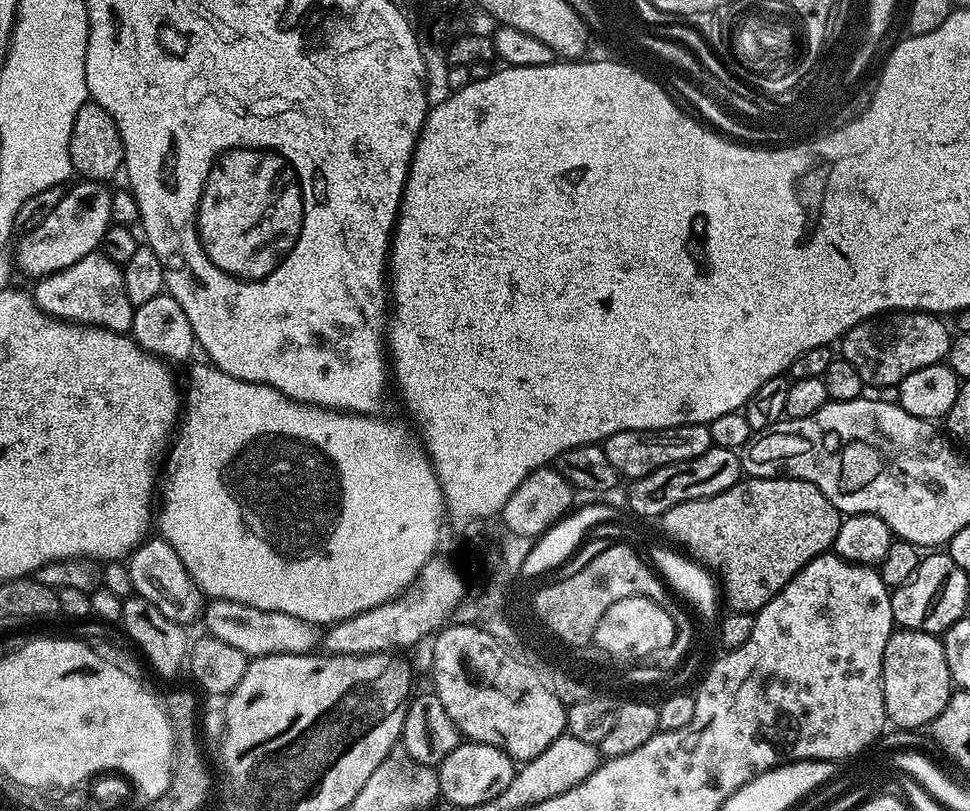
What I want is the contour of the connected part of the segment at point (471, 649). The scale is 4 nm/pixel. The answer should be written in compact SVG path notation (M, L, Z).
M452 622L441 627L434 639L434 691L461 737L501 748L513 760L527 762L565 735L566 706L555 696L549 681L531 663L508 652L484 628Z

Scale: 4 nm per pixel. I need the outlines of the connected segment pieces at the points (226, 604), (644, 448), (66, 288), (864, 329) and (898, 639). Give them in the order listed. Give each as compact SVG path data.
M209 599L202 609L203 631L214 638L222 638L230 646L238 646L242 654L249 658L258 656L306 656L313 651L312 648L318 644L317 625L306 622L302 618L294 618L294 614L282 614L270 610L258 610L254 606L246 606L242 602L233 600Z
M683 424L677 428L666 430L622 430L610 434L602 441L606 458L610 458L614 470L621 476L628 476L629 481L649 476L662 466L670 466L674 462L686 462L690 458L698 458L698 454L706 454L706 450L714 447L710 438L710 430L706 424Z
M99 250L86 254L86 258L78 258L78 262L74 262L74 266L66 266L66 270L39 277L35 284L34 299L45 315L69 324L131 333L134 309L126 298L123 267L110 262L110 258L106 258Z
M893 312L871 320L863 320L842 337L838 344L838 352L840 348L839 355L846 362L850 362L854 370L858 370L858 378L862 378L862 382L869 389L877 390L891 384L900 385L906 374L914 374L914 370L922 370L922 366L941 363L947 357L953 333L948 332L947 326L940 320L943 319L931 312Z
M909 628L893 631L886 644L884 665L884 714L889 725L896 728L924 728L931 725L946 702L950 702L954 685L950 678L950 666L946 666L944 641L931 632L919 632Z

